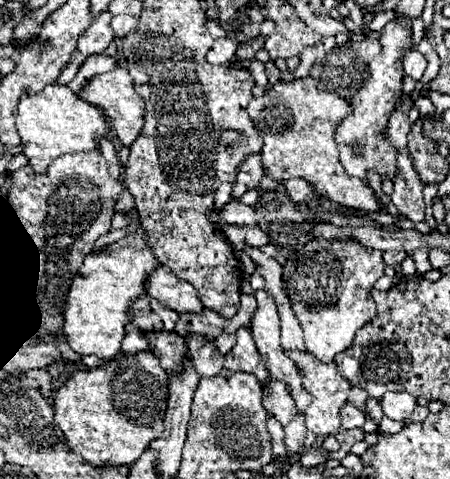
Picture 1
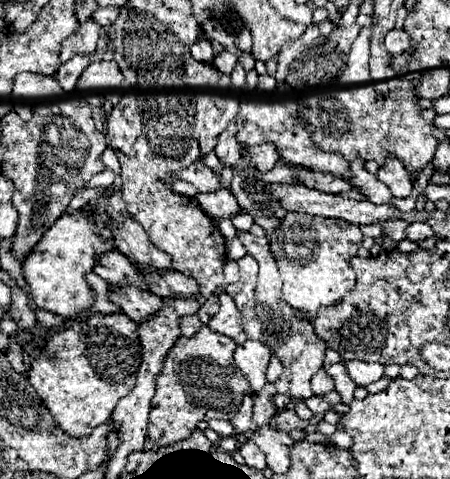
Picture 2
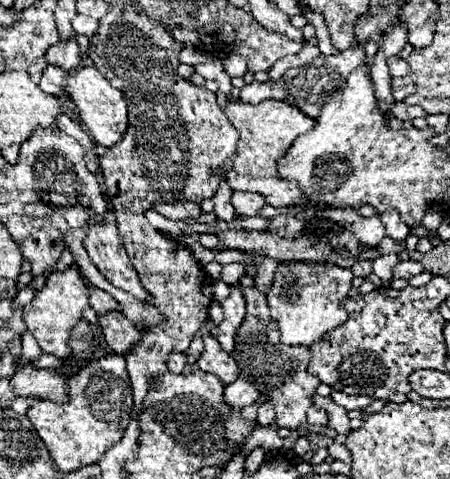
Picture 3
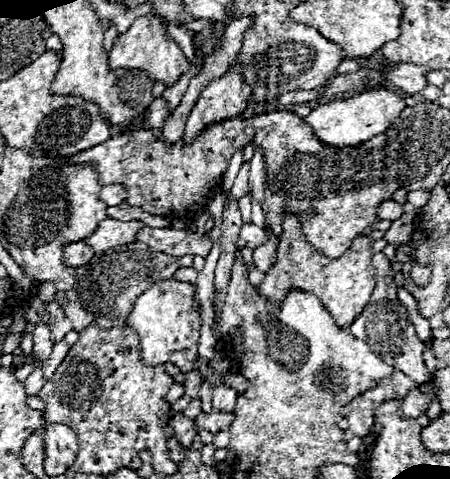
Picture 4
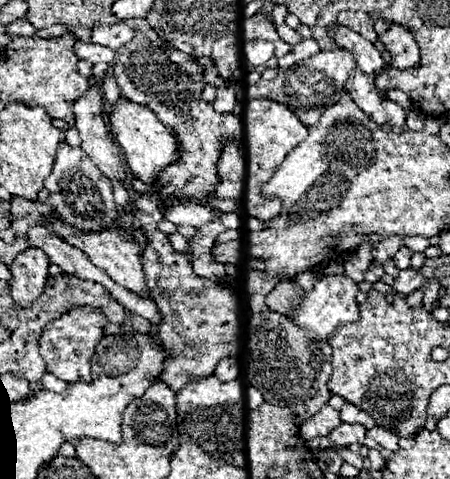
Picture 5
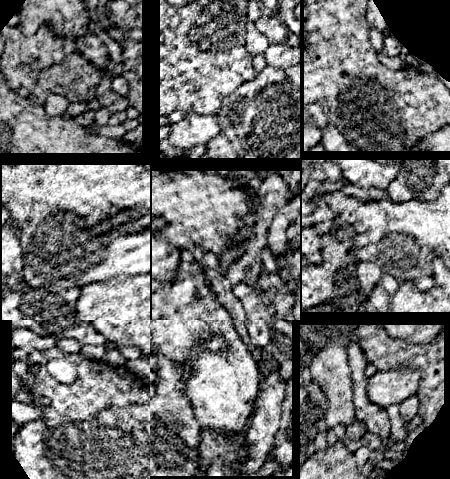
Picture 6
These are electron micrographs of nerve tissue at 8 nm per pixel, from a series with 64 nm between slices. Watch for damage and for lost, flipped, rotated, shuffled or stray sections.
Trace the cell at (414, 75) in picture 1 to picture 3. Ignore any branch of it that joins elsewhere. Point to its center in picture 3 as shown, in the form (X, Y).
(400, 67)

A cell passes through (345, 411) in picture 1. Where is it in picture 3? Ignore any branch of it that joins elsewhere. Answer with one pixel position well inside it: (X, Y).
(317, 415)

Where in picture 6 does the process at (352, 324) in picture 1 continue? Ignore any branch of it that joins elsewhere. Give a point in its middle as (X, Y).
(194, 128)

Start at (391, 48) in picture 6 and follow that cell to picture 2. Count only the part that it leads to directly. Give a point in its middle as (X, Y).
(243, 423)

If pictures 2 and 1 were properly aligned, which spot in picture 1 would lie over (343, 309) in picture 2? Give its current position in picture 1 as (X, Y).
(365, 341)

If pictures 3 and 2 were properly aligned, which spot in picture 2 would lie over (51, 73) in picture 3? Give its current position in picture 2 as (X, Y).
(66, 70)

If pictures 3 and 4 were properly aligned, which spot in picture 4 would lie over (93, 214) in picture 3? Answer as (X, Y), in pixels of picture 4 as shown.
(241, 98)

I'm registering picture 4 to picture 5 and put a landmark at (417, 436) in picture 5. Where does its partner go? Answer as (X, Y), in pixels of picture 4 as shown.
(30, 411)

